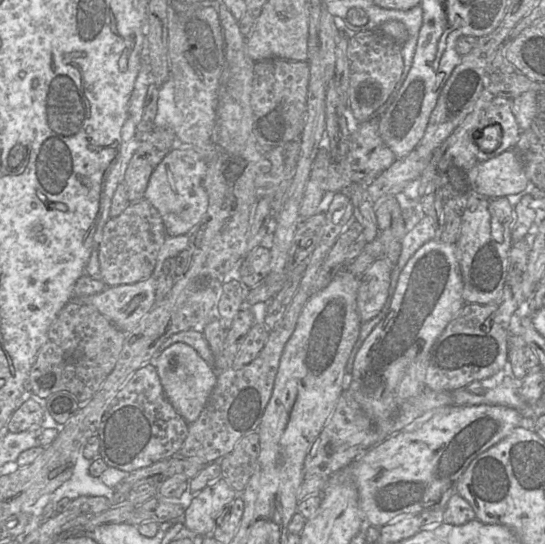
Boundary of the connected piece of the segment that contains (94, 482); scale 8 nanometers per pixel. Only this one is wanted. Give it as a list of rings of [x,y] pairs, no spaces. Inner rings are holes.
[[[79,456],[75,464],[71,478],[58,487],[50,495],[50,501],[57,503],[63,498],[71,501],[81,496],[105,496],[111,497],[114,489],[106,486],[100,477],[93,477],[89,473],[92,460]]]

